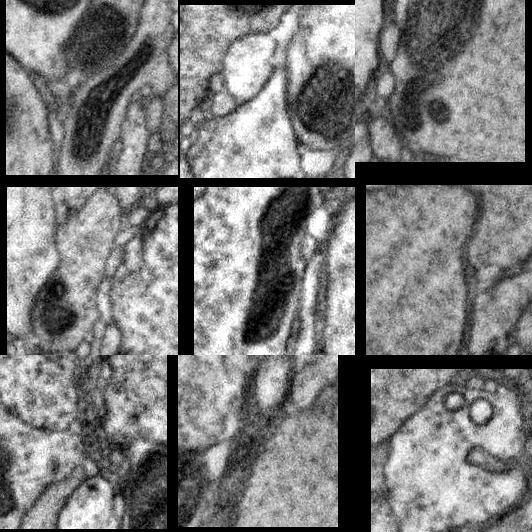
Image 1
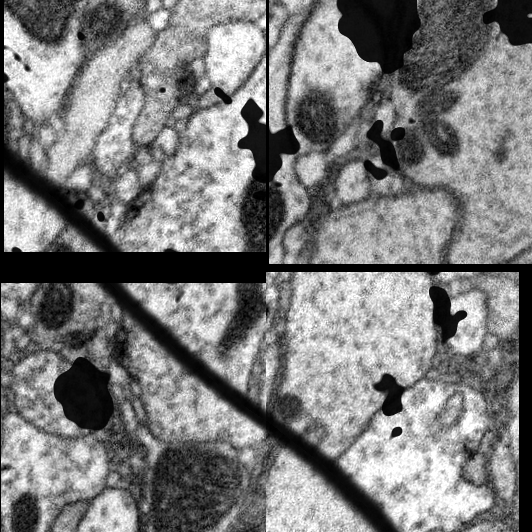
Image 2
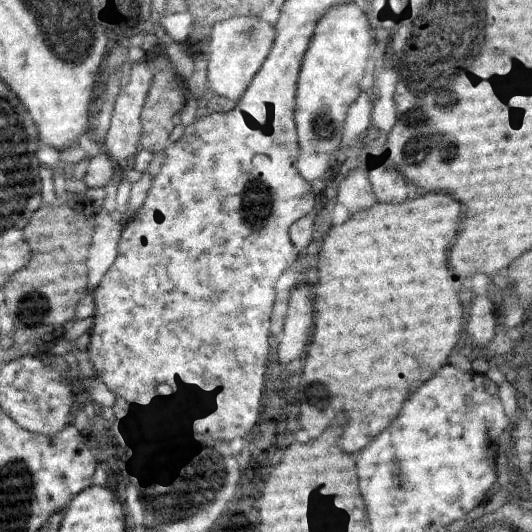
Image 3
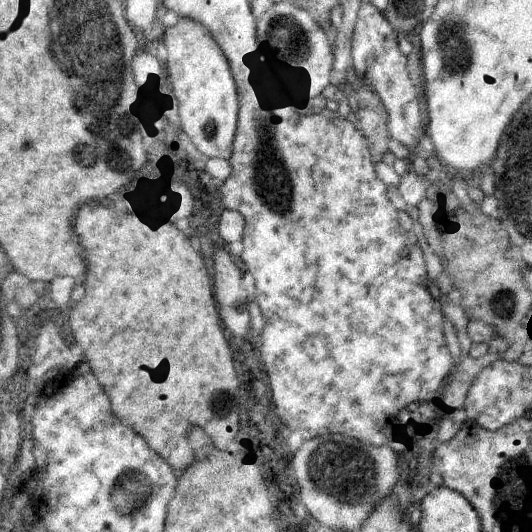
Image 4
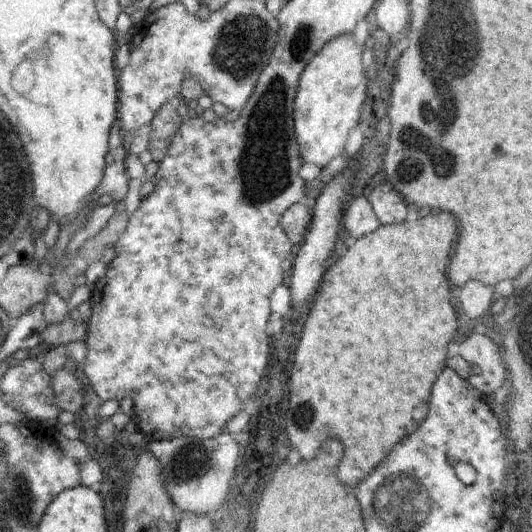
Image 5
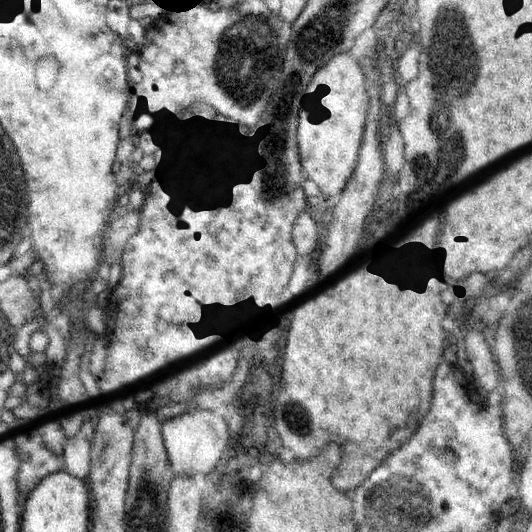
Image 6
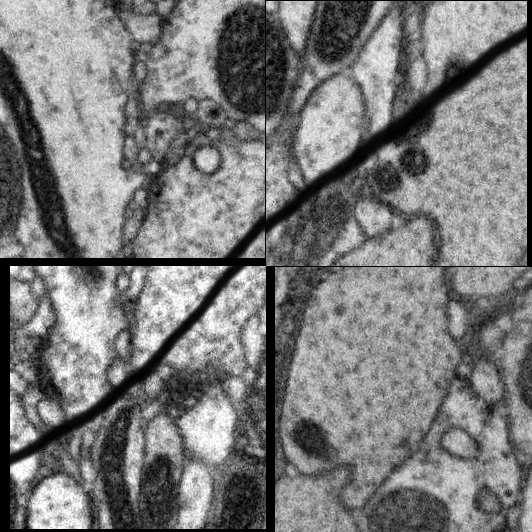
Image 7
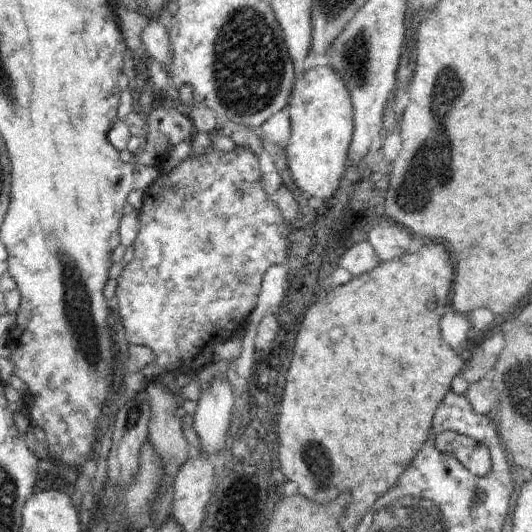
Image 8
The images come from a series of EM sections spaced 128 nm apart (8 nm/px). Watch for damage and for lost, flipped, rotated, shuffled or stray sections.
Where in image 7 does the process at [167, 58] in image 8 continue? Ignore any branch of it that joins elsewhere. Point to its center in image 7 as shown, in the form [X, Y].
[143, 29]

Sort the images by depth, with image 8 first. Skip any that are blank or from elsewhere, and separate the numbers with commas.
8, 7, 6, 5, 4, 3, 2, 1

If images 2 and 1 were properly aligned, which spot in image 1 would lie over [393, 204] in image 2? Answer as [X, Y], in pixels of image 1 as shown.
[409, 205]

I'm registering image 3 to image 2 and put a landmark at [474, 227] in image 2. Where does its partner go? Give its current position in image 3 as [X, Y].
[480, 221]

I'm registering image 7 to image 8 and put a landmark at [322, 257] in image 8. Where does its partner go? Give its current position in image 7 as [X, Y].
[308, 247]

